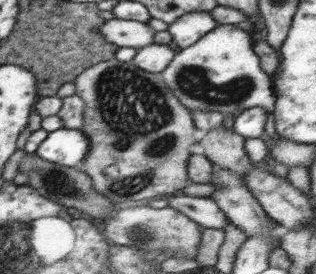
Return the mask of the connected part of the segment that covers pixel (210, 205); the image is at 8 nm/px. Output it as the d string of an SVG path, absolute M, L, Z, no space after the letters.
M172 197L168 206L179 210L184 216L204 228L224 229L228 218L212 197Z

